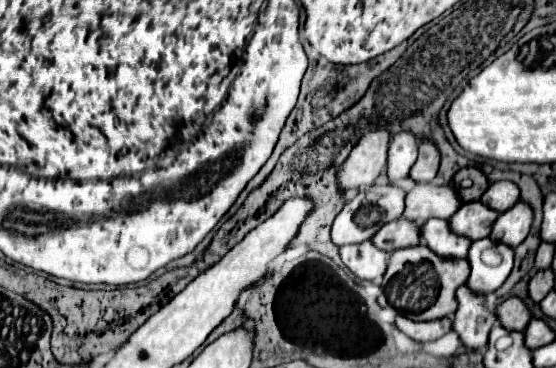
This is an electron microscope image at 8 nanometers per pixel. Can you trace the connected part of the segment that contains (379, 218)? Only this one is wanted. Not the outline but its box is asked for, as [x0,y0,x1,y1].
[330,184,404,248]

